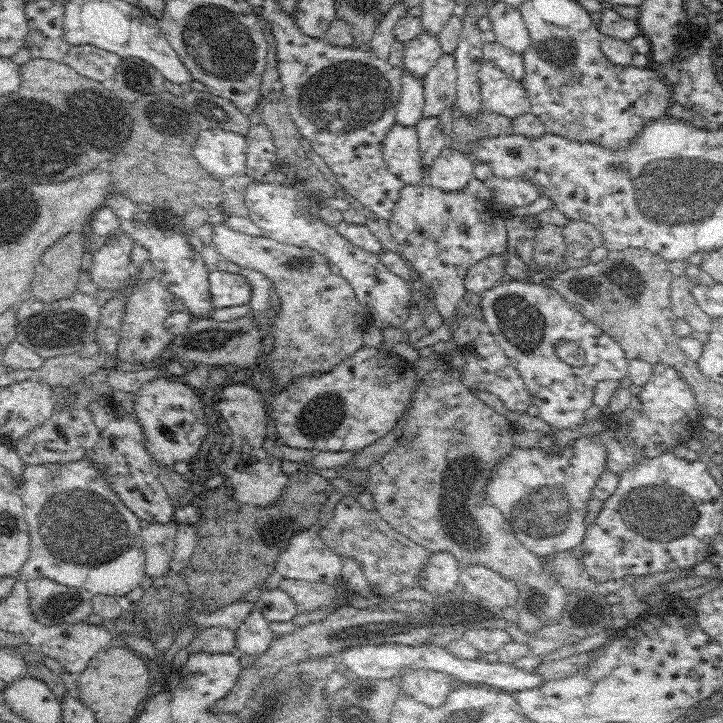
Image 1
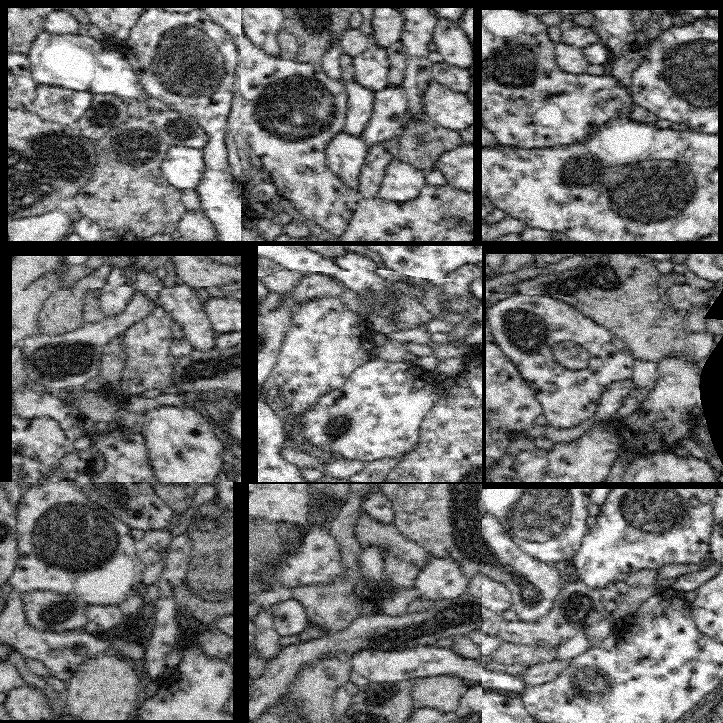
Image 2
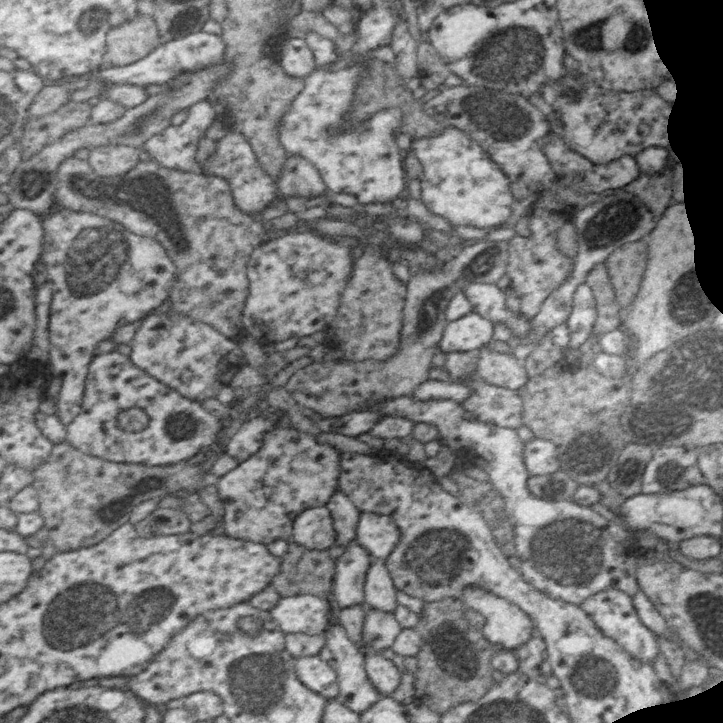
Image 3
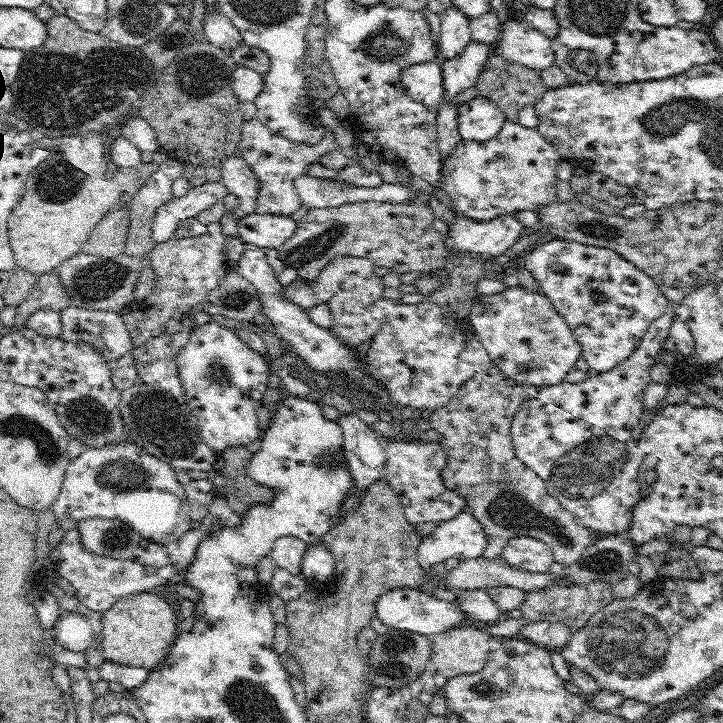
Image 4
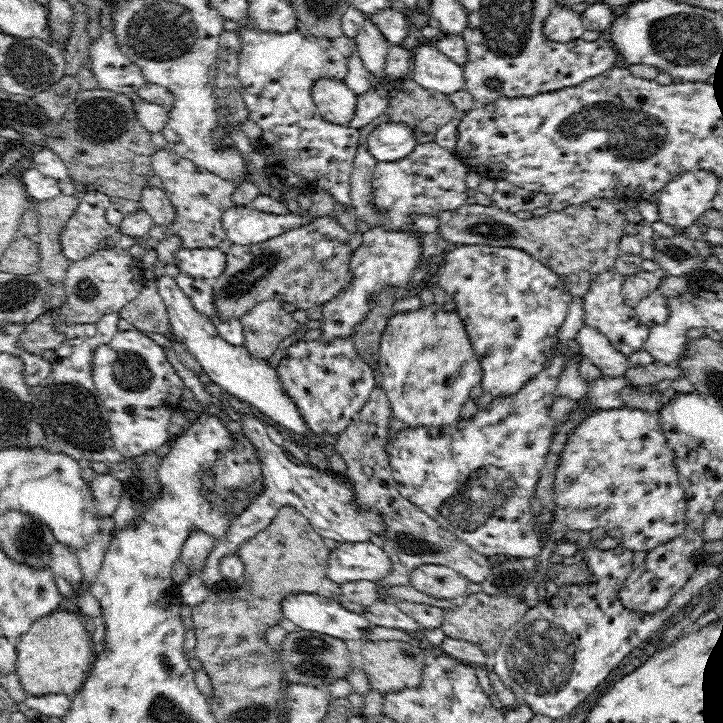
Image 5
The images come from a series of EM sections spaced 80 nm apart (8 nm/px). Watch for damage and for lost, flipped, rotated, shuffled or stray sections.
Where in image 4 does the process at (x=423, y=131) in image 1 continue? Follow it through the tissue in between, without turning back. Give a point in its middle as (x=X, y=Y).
(x=447, y=136)

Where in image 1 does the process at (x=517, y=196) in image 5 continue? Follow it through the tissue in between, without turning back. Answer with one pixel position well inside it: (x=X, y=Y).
(x=581, y=239)

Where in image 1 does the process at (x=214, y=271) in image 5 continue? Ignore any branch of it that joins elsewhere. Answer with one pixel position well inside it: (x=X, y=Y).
(x=229, y=290)

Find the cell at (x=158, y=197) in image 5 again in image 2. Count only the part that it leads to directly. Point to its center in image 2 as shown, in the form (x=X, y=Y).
(x=193, y=267)

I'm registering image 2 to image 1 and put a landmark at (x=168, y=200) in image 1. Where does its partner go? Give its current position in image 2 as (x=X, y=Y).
(x=137, y=225)

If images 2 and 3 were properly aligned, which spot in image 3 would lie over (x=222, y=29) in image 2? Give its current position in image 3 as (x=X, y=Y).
(x=548, y=597)

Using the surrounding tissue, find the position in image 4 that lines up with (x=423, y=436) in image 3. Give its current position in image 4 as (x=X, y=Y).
(x=346, y=158)

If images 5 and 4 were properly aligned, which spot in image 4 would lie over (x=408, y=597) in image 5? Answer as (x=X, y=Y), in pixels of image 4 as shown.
(x=488, y=576)

